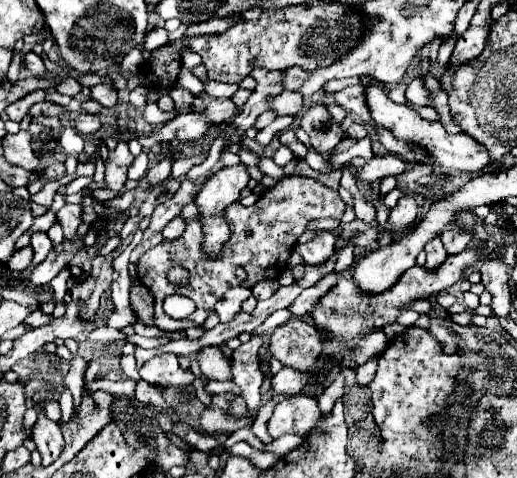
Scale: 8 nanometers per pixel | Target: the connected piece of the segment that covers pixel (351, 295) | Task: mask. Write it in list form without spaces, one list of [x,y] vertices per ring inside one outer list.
[[[468,247],[462,253],[448,255],[446,261],[438,269],[428,271],[424,265],[414,265],[406,273],[402,273],[402,277],[386,293],[378,293],[378,295],[364,293],[352,279],[338,281],[338,285],[334,285],[334,289],[330,289],[330,293],[322,297],[322,301],[316,305],[312,319],[316,327],[320,327],[324,333],[332,337],[342,337],[342,339],[364,337],[372,329],[380,329],[388,323],[394,323],[404,307],[410,307],[416,301],[430,299],[438,295],[440,291],[450,289],[456,281],[462,279],[464,271],[478,261],[480,261],[480,255],[476,255],[476,249]]]

